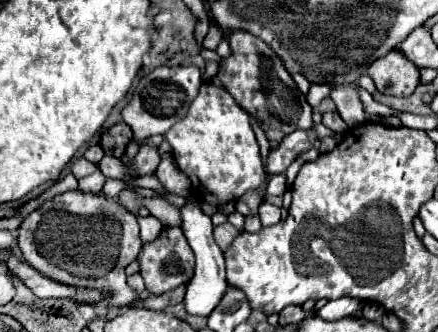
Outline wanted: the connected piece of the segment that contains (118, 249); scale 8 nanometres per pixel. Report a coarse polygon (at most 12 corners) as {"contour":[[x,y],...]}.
{"contour":[[63,192],[19,226],[35,270],[137,300],[139,224],[113,198]]}

